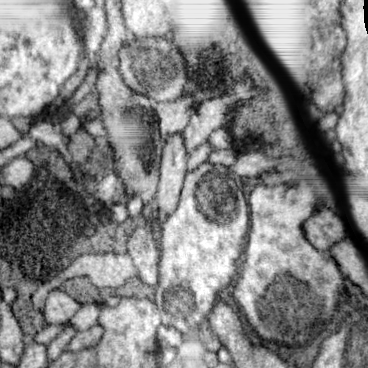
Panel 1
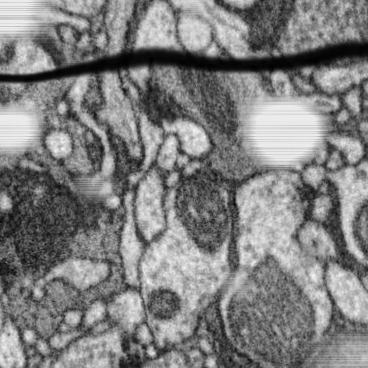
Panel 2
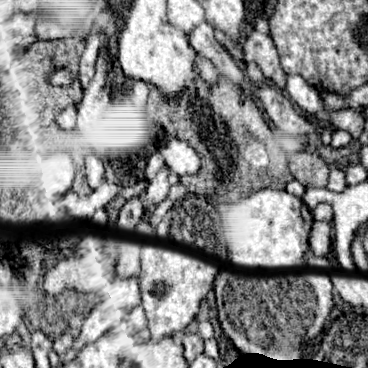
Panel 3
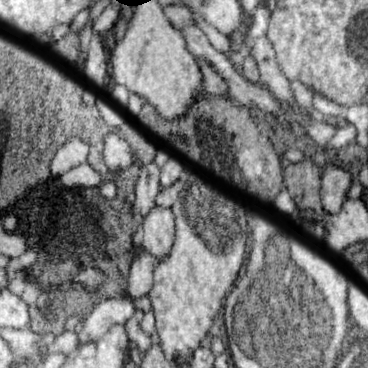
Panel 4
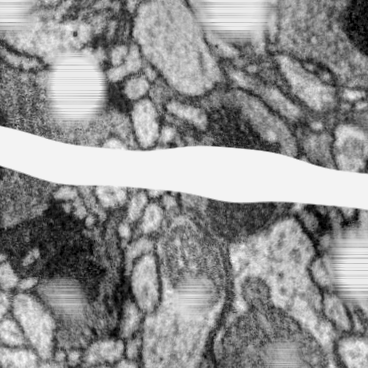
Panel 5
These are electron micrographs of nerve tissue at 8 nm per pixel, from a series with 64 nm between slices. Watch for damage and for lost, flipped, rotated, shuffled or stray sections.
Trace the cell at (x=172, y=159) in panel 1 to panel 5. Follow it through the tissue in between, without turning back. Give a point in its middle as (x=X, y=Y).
(x=144, y=282)

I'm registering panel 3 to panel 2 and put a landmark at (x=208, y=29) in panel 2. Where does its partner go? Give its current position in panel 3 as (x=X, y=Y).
(x=199, y=10)

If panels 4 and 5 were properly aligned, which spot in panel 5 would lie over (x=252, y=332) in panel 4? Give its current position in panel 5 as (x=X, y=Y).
(x=242, y=363)

